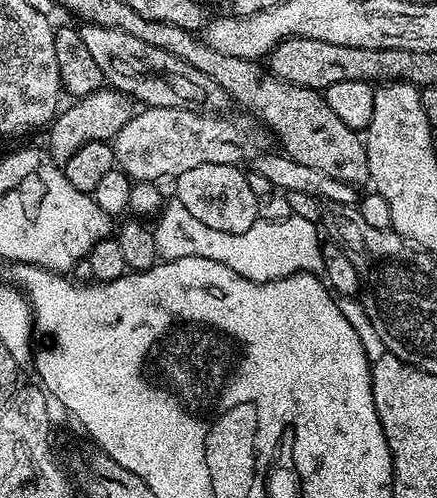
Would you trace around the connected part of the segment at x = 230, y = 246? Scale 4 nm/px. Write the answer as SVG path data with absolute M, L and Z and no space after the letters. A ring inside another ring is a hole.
M176 199L164 202L157 219L157 225L155 224L157 252L166 261L184 257L215 259L215 263L223 263L223 267L231 267L235 275L243 275L243 279L251 279L259 283L278 281L296 273L320 274L324 270L323 239L317 234L318 222L311 219L297 216L274 221L259 219L251 223L247 231L238 233L215 231L215 227L207 227L207 223L199 223L199 219L195 219L195 215L191 215L191 211L187 211L183 203Z

